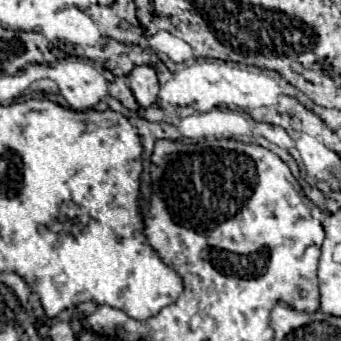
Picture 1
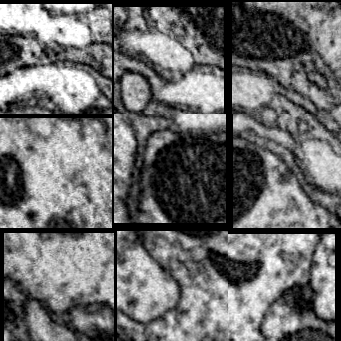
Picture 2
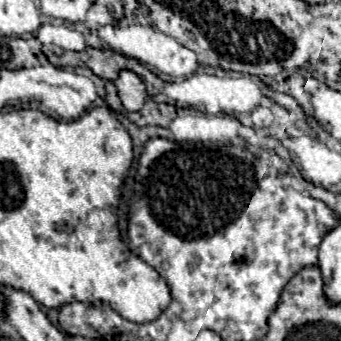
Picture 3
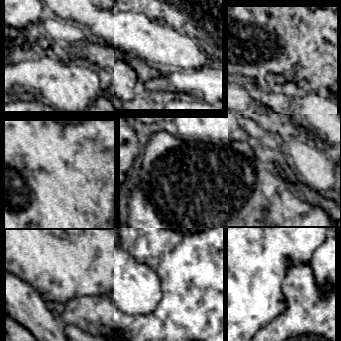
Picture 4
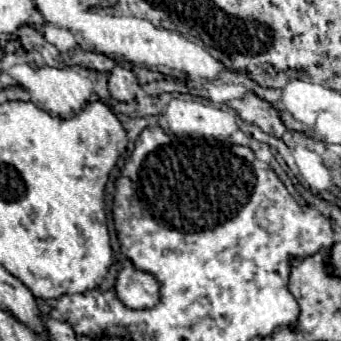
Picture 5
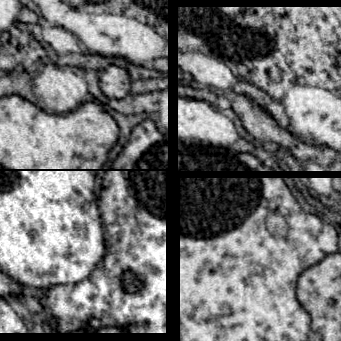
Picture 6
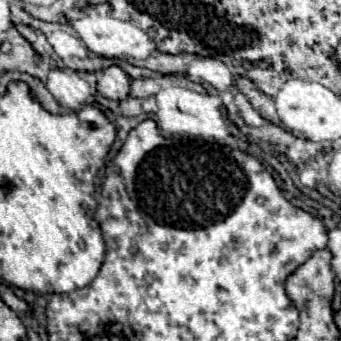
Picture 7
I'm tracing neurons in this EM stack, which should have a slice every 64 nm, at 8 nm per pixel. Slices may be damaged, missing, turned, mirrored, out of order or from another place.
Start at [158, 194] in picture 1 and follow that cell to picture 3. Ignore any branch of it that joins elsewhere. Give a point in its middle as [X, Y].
[215, 224]

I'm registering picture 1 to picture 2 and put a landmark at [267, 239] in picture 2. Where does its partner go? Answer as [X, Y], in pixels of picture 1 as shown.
[274, 233]

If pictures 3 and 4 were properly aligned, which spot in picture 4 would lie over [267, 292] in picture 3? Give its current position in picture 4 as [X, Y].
[259, 299]

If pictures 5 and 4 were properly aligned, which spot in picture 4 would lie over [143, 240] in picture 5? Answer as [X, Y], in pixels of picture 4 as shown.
[138, 241]

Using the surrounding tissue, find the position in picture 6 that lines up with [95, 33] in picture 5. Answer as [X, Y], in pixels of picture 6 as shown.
[92, 31]

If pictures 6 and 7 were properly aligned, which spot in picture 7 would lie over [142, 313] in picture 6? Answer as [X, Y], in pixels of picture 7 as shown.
[147, 322]

